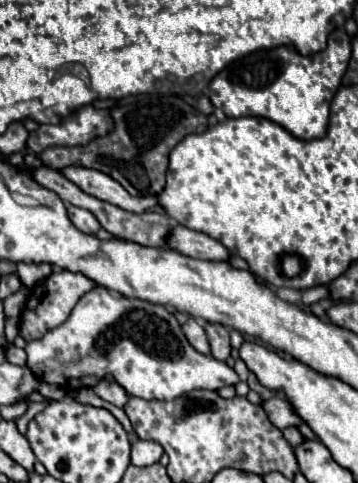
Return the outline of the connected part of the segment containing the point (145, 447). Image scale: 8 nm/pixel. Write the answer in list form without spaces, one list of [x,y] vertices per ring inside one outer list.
[[[136,441],[132,443],[132,465],[136,467],[148,467],[160,461],[162,447],[156,441]]]

